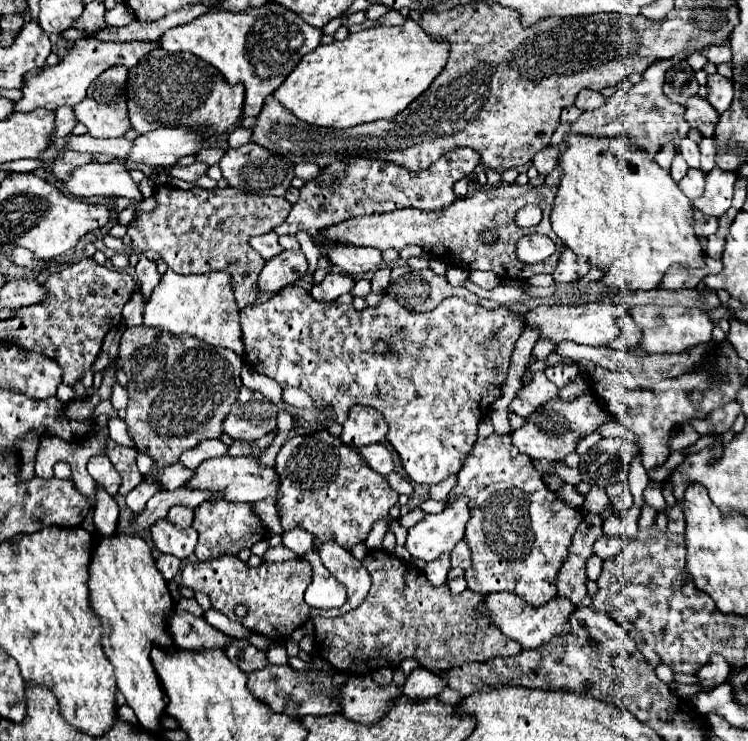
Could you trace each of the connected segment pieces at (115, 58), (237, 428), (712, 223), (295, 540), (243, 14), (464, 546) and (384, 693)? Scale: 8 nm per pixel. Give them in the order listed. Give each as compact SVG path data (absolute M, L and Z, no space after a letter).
M76 39L66 51L64 59L56 67L44 67L38 73L30 73L22 87L22 99L16 101L16 111L30 111L30 109L58 109L62 105L78 105L86 97L86 89L90 83L104 73L104 69L116 65L136 65L146 53L154 51L158 41L128 41L128 43L104 43L98 39Z
M242 387L238 401L232 405L224 431L232 439L260 439L276 429L278 407L260 393Z
M694 208L694 229L697 237L707 238L718 230L718 218L707 216Z
M290 529L282 535L282 541L296 555L304 555L308 549L314 547L314 535L308 533L306 529Z
M268 1L262 7L244 9L240 13L226 9L208 11L186 25L168 29L160 37L160 45L168 47L170 51L190 51L216 67L228 83L244 83L244 117L254 117L260 113L264 99L284 83L300 59L320 45L320 37L320 29L308 25L290 9Z
M462 539L454 549L452 549L452 567L462 567L466 569L470 565L470 547L466 539Z
M393 670L394 681L386 687L376 685L370 675L348 677L346 685L342 685L340 689L342 715L362 725L372 725L376 719L384 717L384 713L388 713L396 697L402 695L402 685L406 681L402 671Z

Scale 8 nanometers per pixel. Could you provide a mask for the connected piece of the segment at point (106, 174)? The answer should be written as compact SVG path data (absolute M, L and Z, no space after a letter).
M88 163L74 169L66 181L68 193L74 197L128 197L142 201L142 191L138 183L130 177L122 163Z

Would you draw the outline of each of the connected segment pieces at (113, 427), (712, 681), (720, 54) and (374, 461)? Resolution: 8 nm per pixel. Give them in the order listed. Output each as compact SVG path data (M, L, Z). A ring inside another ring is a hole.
M114 417L108 421L108 435L118 443L118 445L126 445L126 447L134 447L132 439L128 437L128 431L126 431L126 425L120 417Z
M712 655L704 667L700 667L698 677L700 677L700 687L716 687L728 679L730 665L724 661L720 655Z
M722 45L722 47L710 47L706 51L708 55L708 61L714 63L714 65L720 65L720 63L728 63L732 59L732 51L728 45Z
M374 443L374 445L360 447L360 449L356 449L356 453L360 453L362 461L364 461L370 469L374 469L376 473L388 475L388 473L394 471L392 455L388 453L388 449L386 449L382 443Z

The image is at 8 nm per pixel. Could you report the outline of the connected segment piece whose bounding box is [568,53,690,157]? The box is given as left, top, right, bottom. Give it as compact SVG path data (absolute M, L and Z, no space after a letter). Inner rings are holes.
M680 53L674 59L658 61L652 67L648 67L642 73L642 81L638 85L632 85L630 89L618 89L614 95L606 97L606 103L594 111L584 111L572 125L568 135L588 135L588 137L624 137L626 145L630 149L638 147L648 153L648 157L654 157L658 151L662 151L668 143L678 143L684 139L690 131L690 125L684 121L684 107L668 101L662 93L664 85L664 73L676 65L678 61L686 59L690 53Z

